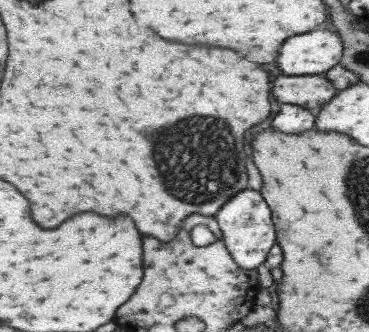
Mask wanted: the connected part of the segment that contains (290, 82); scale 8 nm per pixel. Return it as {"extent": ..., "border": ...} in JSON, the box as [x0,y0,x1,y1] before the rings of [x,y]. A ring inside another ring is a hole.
{"extent":[275,74,339,114],"border":[[[327,74],[305,76],[279,76],[275,80],[275,96],[283,104],[299,104],[315,114],[324,104],[333,100],[339,90]]]}

